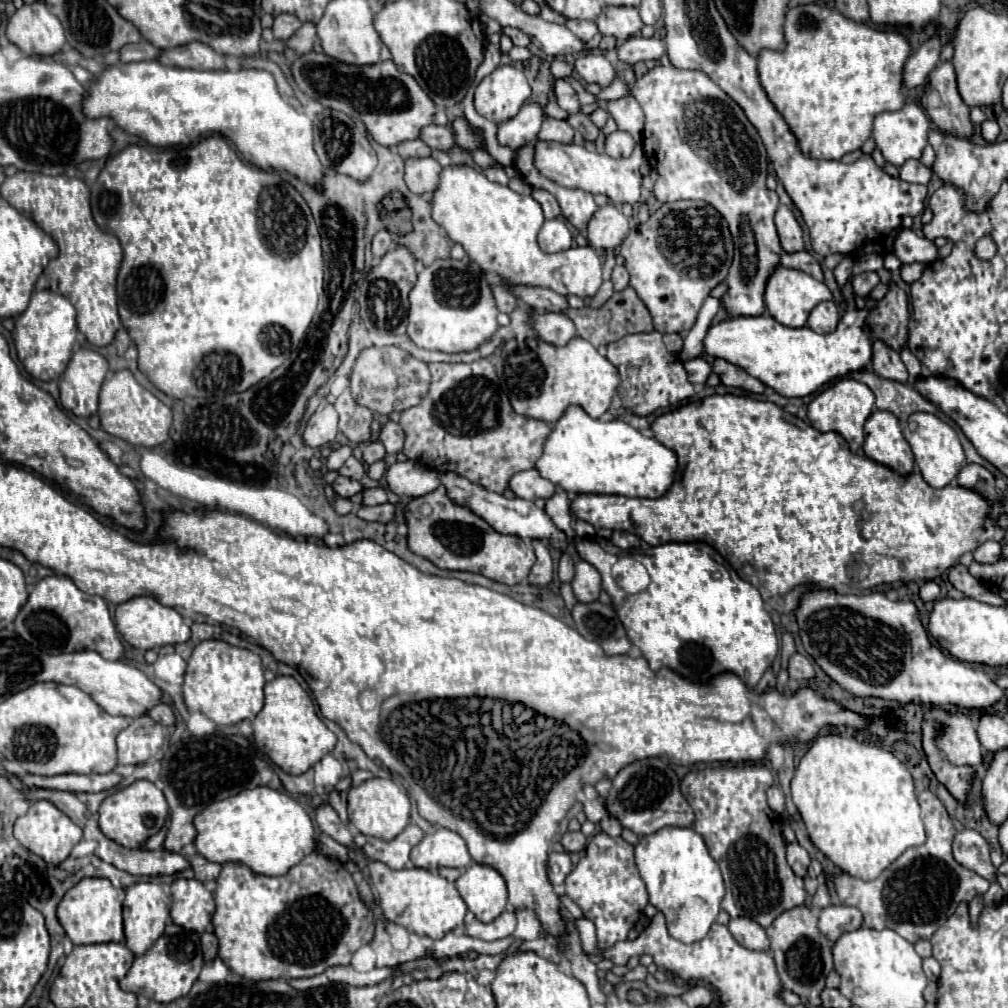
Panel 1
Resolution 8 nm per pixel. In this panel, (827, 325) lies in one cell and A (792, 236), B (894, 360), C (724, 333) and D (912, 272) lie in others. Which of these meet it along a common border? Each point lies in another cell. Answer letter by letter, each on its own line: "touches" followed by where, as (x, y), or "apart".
A: apart
B: apart
C: touches (827, 332)
D: apart

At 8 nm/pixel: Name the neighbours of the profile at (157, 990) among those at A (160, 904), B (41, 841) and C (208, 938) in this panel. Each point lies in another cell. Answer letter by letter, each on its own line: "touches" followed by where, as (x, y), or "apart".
A: touches (155, 940)
B: apart
C: touches (201, 948)

